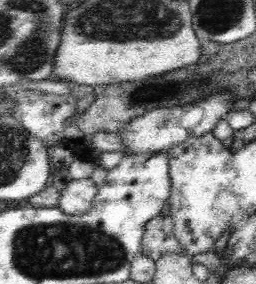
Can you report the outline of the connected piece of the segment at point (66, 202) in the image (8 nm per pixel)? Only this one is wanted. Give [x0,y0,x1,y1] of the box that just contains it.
[57,177,97,215]

